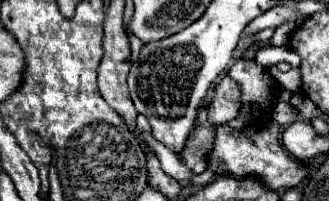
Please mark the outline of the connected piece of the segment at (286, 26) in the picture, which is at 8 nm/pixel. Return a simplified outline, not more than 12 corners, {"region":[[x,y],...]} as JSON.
{"region":[[286,21],[271,37],[273,46],[282,46],[297,25]]}

